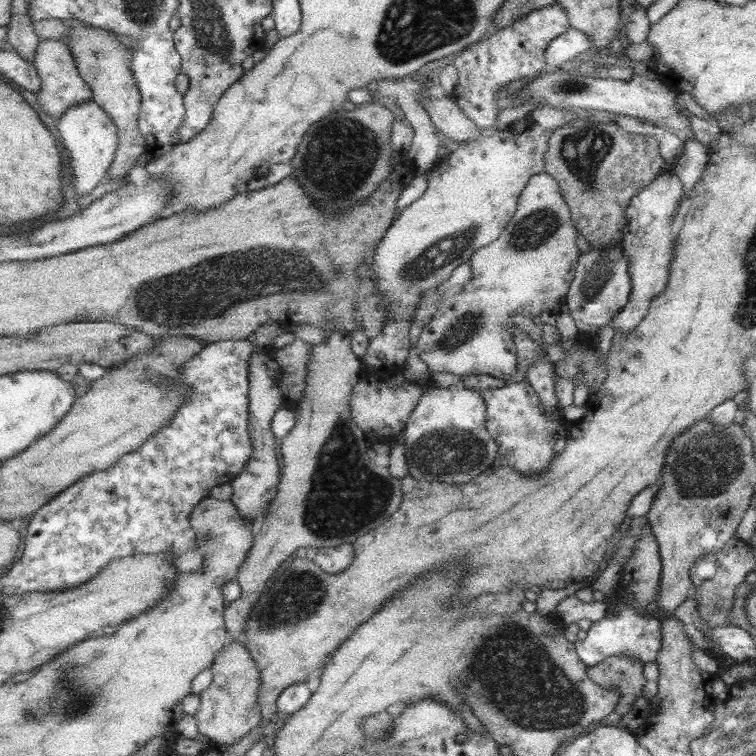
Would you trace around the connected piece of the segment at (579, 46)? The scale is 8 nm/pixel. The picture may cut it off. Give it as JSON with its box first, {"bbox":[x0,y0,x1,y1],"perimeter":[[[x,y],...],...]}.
{"bbox":[544,27,592,68],"perimeter":[[[569,27],[549,41],[544,50],[544,61],[548,68],[565,68],[575,56],[587,51],[592,45],[585,33]]]}

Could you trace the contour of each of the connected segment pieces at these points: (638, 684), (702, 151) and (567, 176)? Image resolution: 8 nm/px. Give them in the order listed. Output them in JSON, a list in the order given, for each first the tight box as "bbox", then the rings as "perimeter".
[{"bbox":[586,656,644,716],"perimeter":[[[611,656],[595,666],[586,667],[586,674],[595,684],[610,690],[616,688],[621,697],[614,706],[615,712],[623,716],[629,713],[633,703],[642,696],[644,683],[642,662],[632,656]]]},{"bbox":[672,139,708,196],"perimeter":[[[684,139],[683,151],[677,157],[672,173],[680,180],[684,196],[692,190],[695,182],[699,180],[701,173],[704,171],[707,164],[708,156],[706,147],[698,141]]]},{"bbox":[544,113,671,248],"perimeter":[[[581,113],[550,134],[544,173],[557,182],[571,222],[590,247],[603,248],[612,242],[620,242],[623,234],[621,228],[626,225],[624,210],[631,197],[647,186],[657,175],[671,171],[670,166],[659,155],[658,148],[658,142],[653,136],[625,132],[615,122],[597,122],[585,113]]]}]

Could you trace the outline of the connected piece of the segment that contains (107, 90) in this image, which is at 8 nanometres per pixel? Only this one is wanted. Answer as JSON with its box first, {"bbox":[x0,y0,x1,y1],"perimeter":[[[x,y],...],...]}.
{"bbox":[68,20,147,180],"perimeter":[[[69,20],[72,29],[68,34],[68,46],[74,54],[79,72],[85,82],[94,91],[94,101],[114,118],[118,126],[119,144],[110,168],[108,178],[113,180],[126,177],[131,168],[138,166],[138,160],[147,155],[147,142],[141,135],[140,113],[142,112],[142,94],[131,70],[134,54],[128,45],[124,45],[113,31],[94,27],[81,21]]]}

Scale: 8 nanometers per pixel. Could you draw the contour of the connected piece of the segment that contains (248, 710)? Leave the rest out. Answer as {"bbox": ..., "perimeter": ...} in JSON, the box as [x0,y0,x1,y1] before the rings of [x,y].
{"bbox":[195,640,263,745],"perimeter":[[[233,640],[219,653],[210,668],[211,684],[199,693],[202,705],[195,716],[200,734],[209,738],[212,745],[235,744],[247,737],[262,724],[262,709],[258,705],[258,694],[263,683],[263,674],[252,657],[245,641]]]}

